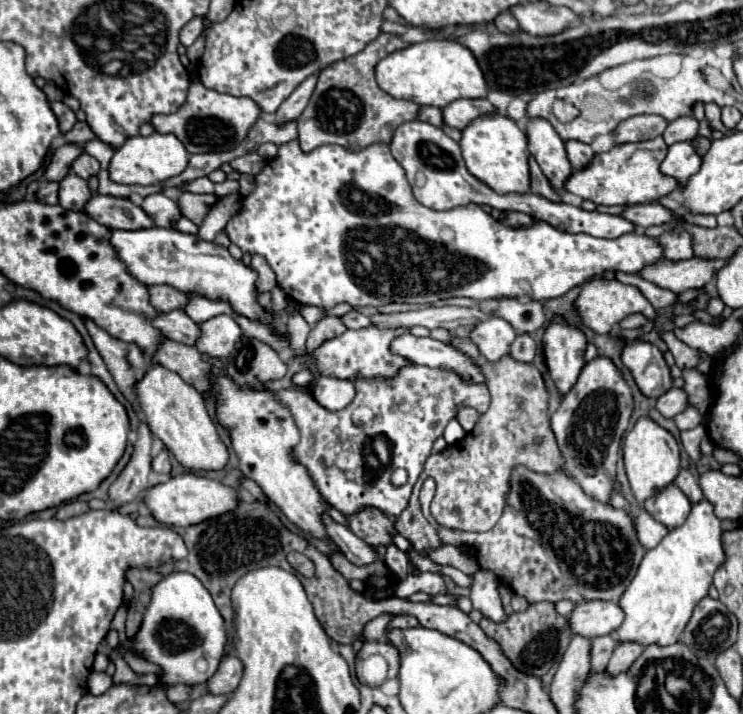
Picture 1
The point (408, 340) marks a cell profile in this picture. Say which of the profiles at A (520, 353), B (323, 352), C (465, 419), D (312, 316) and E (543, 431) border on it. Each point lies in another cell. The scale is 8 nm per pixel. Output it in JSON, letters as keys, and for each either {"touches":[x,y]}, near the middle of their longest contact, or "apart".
{"A":"apart","B":{"touches":[396,353]},"C":"apart","D":"apart","E":{"touches":[481,372]}}

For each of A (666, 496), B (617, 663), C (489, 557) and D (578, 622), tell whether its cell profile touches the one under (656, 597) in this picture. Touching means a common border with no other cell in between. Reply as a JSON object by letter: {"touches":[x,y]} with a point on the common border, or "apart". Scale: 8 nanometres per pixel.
{"A":{"touches":[684,521]},"B":{"touches":[631,642]},"C":{"touches":[633,576]},"D":{"touches":[622,617]}}

